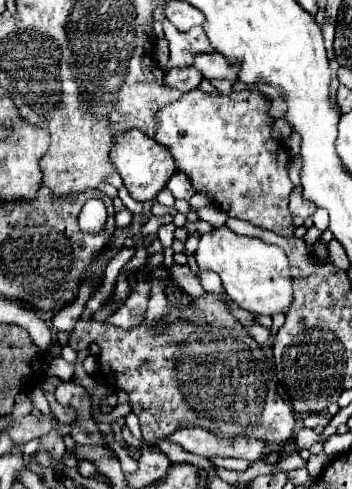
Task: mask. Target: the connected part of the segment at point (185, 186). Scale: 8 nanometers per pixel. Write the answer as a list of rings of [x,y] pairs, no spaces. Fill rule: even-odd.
[[[177,171],[169,183],[167,183],[167,189],[173,193],[175,199],[191,199],[195,195],[195,189],[191,187],[191,181],[187,179],[187,175],[183,175],[181,171]]]

